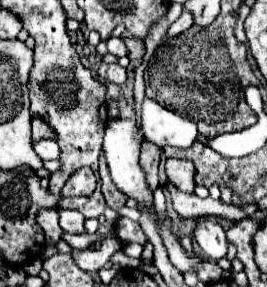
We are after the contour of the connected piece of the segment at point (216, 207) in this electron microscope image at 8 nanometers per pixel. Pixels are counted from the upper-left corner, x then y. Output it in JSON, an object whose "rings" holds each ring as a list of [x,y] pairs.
{"rings":[[[167,182],[165,186],[161,186],[165,192],[169,192],[171,196],[171,204],[173,208],[183,216],[183,218],[201,218],[207,214],[219,216],[219,218],[227,218],[227,220],[241,220],[245,216],[245,212],[233,204],[223,204],[221,200],[213,200],[213,198],[199,198],[191,192],[183,192],[177,186],[173,186],[171,182]]]}

